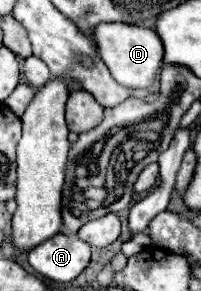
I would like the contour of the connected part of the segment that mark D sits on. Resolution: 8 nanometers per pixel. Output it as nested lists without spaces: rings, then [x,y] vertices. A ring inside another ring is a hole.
[[[100,23],[94,31],[96,45],[100,47],[100,57],[110,69],[112,77],[130,89],[150,89],[160,75],[164,61],[164,45],[160,37],[146,27],[124,25],[124,23]]]

